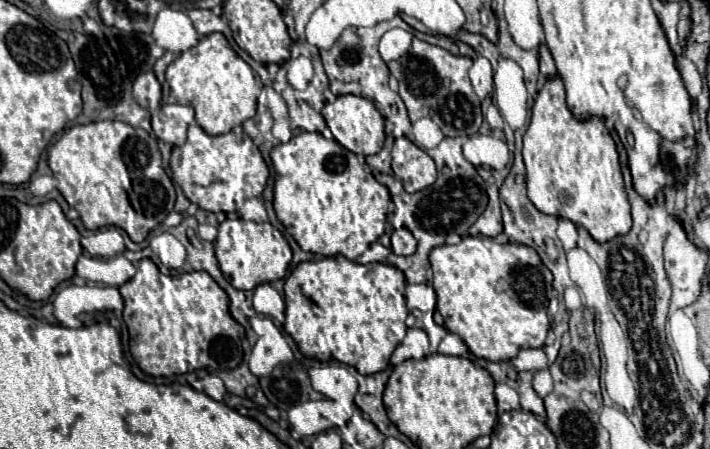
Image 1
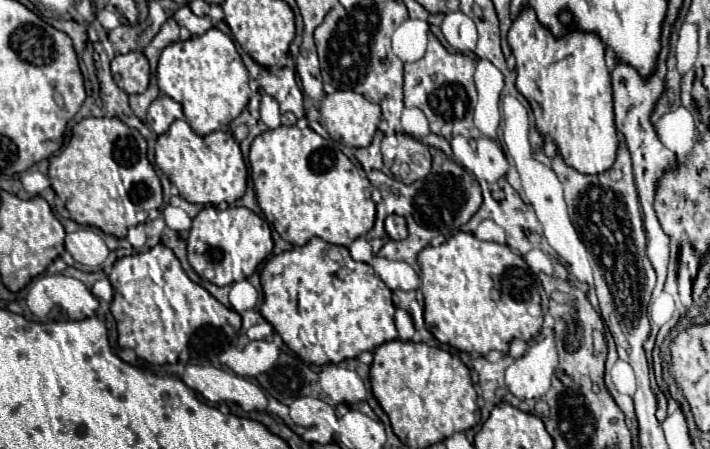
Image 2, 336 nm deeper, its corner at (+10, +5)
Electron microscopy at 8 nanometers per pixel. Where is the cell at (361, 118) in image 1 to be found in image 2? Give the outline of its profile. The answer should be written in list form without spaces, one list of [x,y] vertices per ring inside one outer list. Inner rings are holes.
[[[335,92],[335,94],[327,94],[321,100],[321,124],[325,126],[325,130],[329,132],[329,136],[337,142],[341,142],[343,146],[353,146],[353,148],[363,148],[371,144],[371,138],[379,126],[381,120],[381,108],[377,108],[377,104],[369,102],[365,96],[357,94],[357,92]]]

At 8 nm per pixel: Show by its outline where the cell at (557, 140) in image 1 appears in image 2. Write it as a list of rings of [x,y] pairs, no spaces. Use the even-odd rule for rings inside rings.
[[[533,8],[521,10],[513,20],[507,34],[507,42],[517,58],[517,90],[529,100],[541,136],[551,134],[555,138],[557,152],[565,158],[565,162],[581,174],[599,174],[611,168],[619,146],[613,122],[613,102],[609,84],[611,74],[605,66],[605,44],[595,32],[579,30],[571,12],[563,10],[559,14],[559,20],[565,26],[563,36],[553,36],[553,32],[549,32],[549,28],[545,28],[537,20]]]

